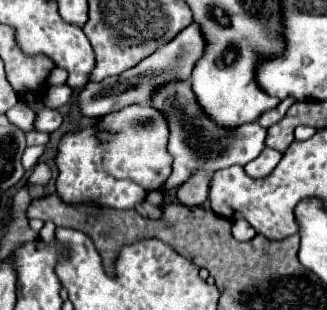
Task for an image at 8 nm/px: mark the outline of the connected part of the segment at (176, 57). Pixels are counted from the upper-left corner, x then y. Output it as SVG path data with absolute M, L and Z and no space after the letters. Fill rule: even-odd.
M191 23L173 41L157 49L151 57L135 65L133 69L125 71L121 77L109 77L101 83L89 83L81 93L77 93L77 103L81 113L87 117L103 117L133 103L147 103L149 97L153 95L153 89L157 89L161 83L167 83L173 79L187 79L193 71L193 65L203 55L203 49L205 49L205 41L203 41L201 29L197 27L197 23Z

